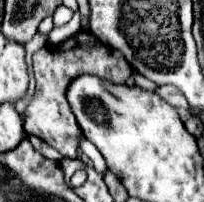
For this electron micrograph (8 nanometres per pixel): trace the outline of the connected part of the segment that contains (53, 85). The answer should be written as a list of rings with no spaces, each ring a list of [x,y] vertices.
[[[77,32],[75,36],[71,36],[69,40],[61,42],[55,48],[37,50],[33,54],[33,72],[35,72],[37,88],[31,104],[25,110],[25,124],[23,124],[25,132],[39,136],[43,142],[53,146],[65,158],[77,156],[79,140],[83,138],[83,132],[65,96],[69,84],[81,74],[95,74],[113,84],[123,84],[133,74],[131,66],[127,66],[127,60],[123,58],[123,54],[119,54],[119,50],[111,50],[109,46],[103,46],[89,32]]]

